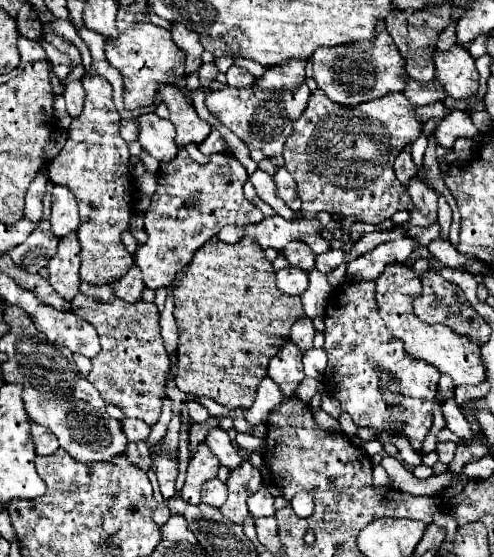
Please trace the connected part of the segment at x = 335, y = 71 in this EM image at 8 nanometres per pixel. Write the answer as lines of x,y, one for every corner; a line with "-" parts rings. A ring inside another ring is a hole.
378,25
378,37
374,43
362,41
354,45
338,45
334,49
316,49
310,61
318,89
322,89
330,101
340,105
360,105
394,91
404,91
408,79
398,47
384,25

